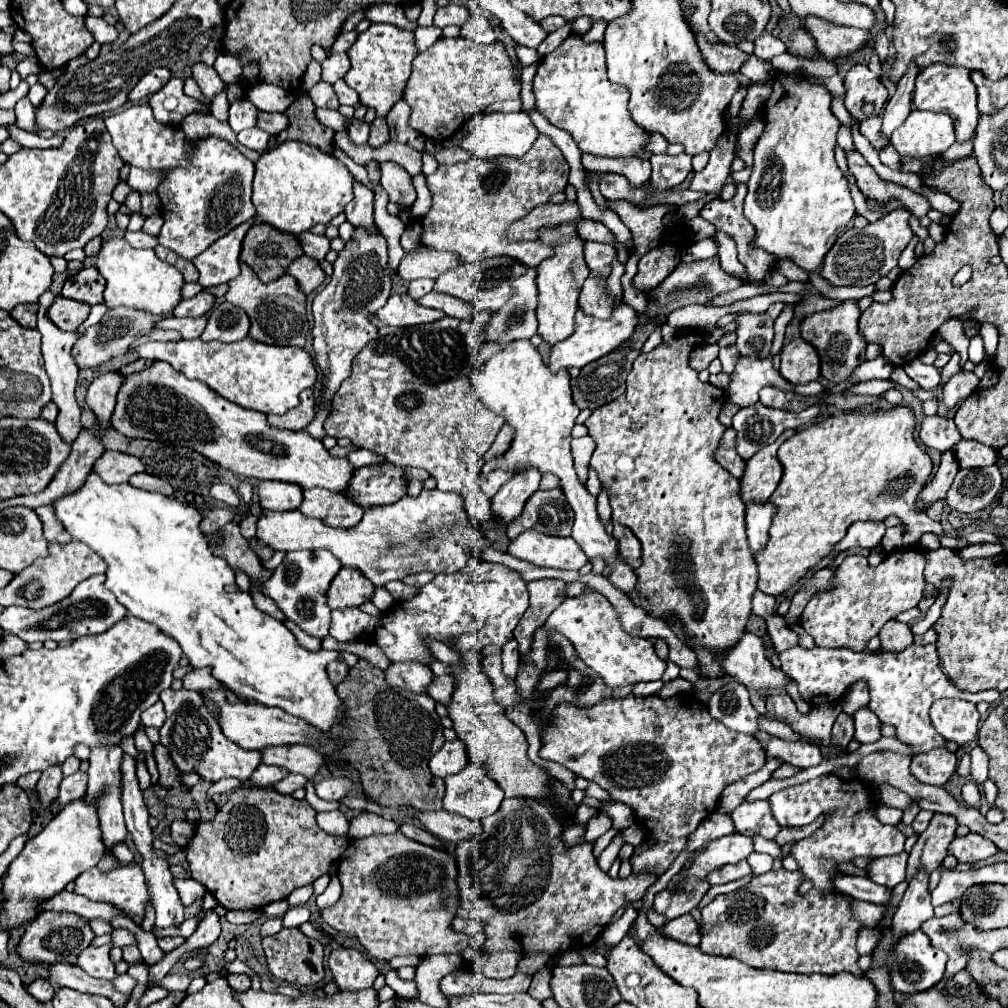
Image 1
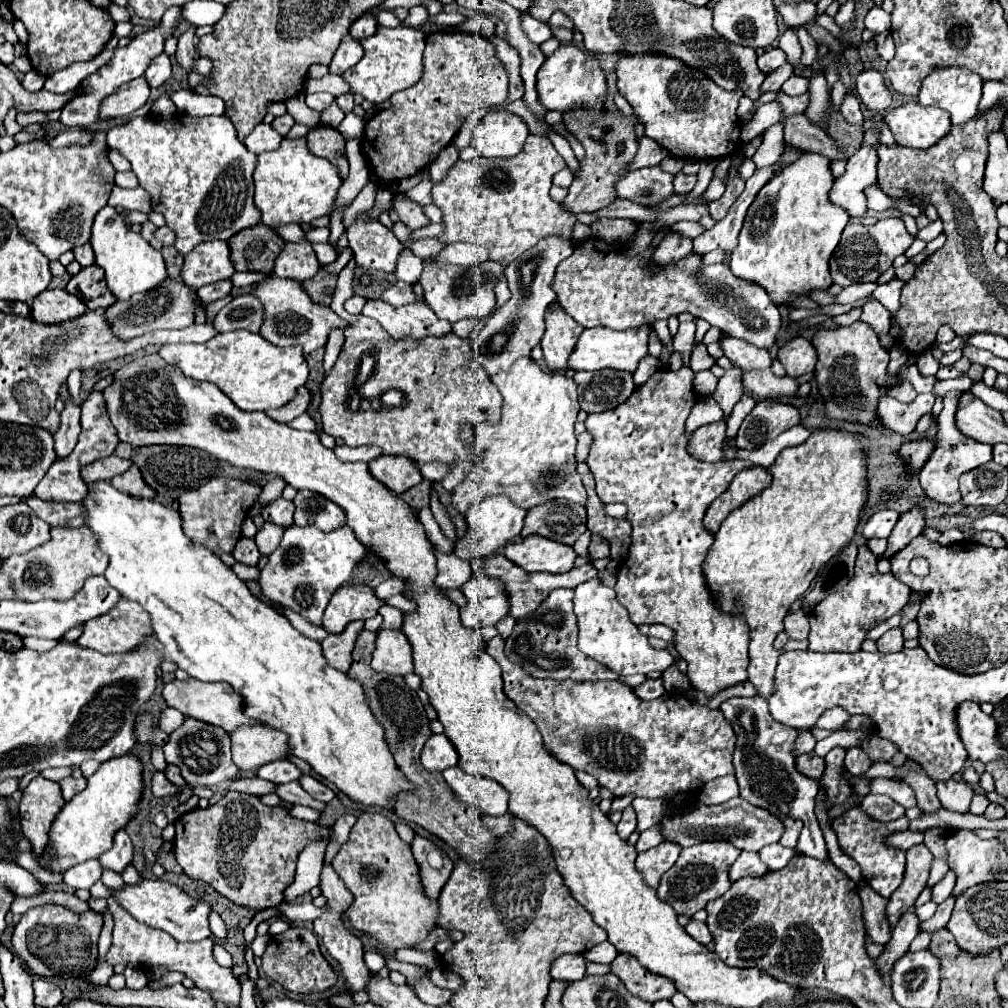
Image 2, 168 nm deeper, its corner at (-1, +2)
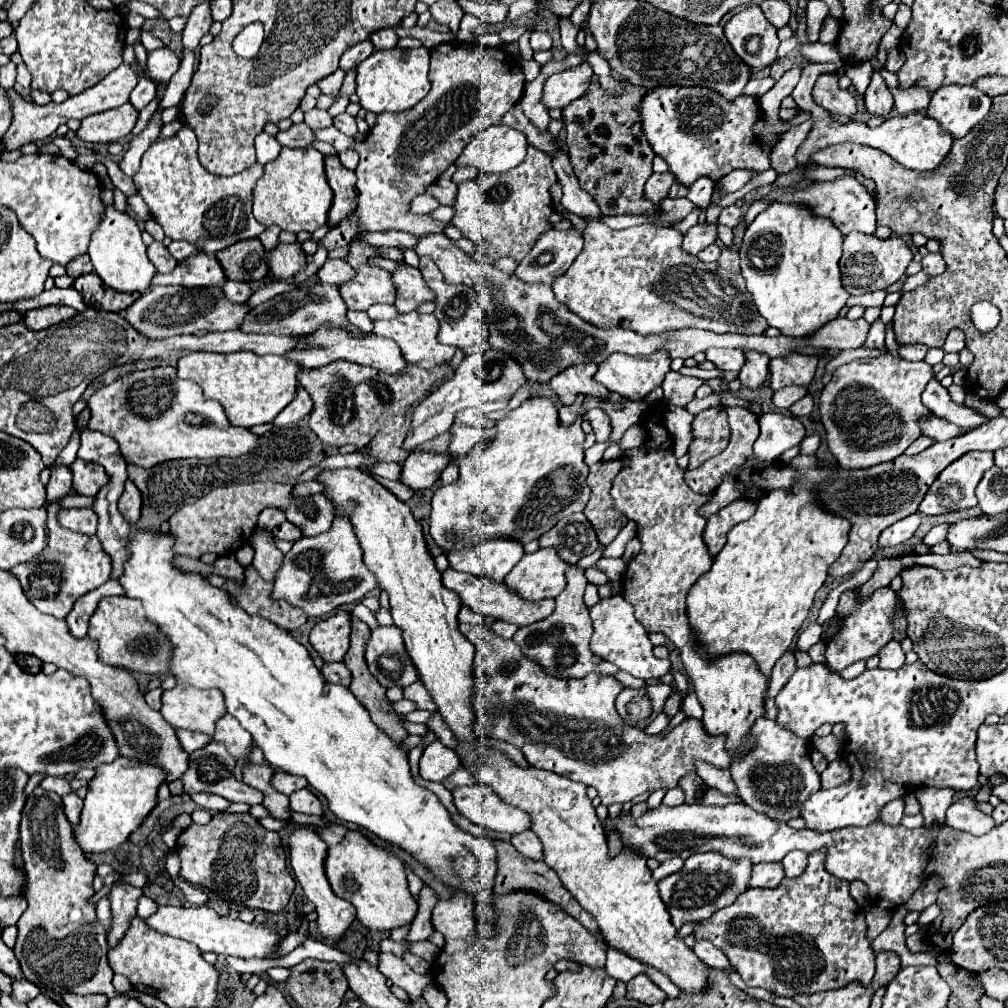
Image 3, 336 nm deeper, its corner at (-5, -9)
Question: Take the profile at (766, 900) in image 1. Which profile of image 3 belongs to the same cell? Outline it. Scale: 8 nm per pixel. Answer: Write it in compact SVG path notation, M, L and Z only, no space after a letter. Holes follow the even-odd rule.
M819 851L809 855L807 871L799 879L785 877L775 889L749 887L733 905L719 909L709 919L699 921L693 929L695 939L707 939L721 949L747 987L763 987L781 997L841 989L851 981L861 981L863 985L871 983L875 975L875 953L867 941L865 913L849 895L849 881L829 875L823 863L825 855Z

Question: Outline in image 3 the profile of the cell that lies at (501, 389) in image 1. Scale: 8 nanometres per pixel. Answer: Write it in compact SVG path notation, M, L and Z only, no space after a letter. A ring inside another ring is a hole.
M529 399L525 403L521 403L521 407L517 407L515 411L511 411L505 419L501 419L497 425L497 435L495 439L491 441L489 447L473 447L465 457L461 457L459 461L459 479L451 485L441 485L435 493L433 493L433 499L431 499L431 515L429 515L429 535L433 537L435 545L443 549L443 553L451 553L451 551L463 551L467 547L475 547L475 545L481 545L489 539L495 539L495 537L505 537L505 539L513 539L513 541L519 541L521 545L533 541L533 539L539 539L543 533L547 533L559 519L567 517L567 515L573 515L577 511L583 511L583 507L587 505L587 499L589 499L589 487L587 487L587 471L589 467L585 465L583 461L583 441L585 441L585 433L581 429L581 423L577 421L575 425L561 425L559 423L559 415L557 415L557 409L555 405L549 401L549 399Z

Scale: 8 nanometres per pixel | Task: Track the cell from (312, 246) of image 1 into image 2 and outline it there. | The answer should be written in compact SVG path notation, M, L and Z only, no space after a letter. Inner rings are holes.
M287 224L287 226L279 228L277 234L279 234L285 242L301 242L301 240L307 240L307 238L305 238L305 232L303 232L303 228L301 228L299 224Z

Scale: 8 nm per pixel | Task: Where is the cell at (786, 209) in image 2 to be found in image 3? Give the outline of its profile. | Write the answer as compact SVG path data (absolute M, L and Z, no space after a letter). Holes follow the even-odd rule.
M773 203L771 207L767 207L763 213L757 215L757 219L747 227L743 235L739 257L747 291L751 293L757 311L767 319L769 327L779 329L779 333L785 337L807 339L825 323L837 319L839 311L845 307L849 299L849 293L841 285L841 273L839 273L841 243L843 235L837 231L831 219L815 217L811 215L811 211L807 211L807 207Z

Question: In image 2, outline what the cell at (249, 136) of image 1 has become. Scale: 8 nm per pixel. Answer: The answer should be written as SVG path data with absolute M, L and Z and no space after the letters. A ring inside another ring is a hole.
M265 122L257 124L253 128L251 134L245 136L245 146L253 152L253 154L261 154L261 152L267 152L267 150L275 150L279 144L281 144L281 136L273 130L273 128L267 128Z

